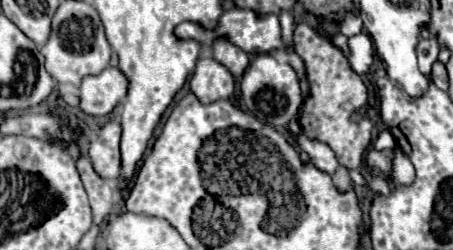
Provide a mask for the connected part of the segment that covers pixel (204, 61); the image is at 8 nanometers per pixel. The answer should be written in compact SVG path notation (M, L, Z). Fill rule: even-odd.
M200 57L190 79L190 91L202 105L228 99L234 93L234 77L212 57Z

